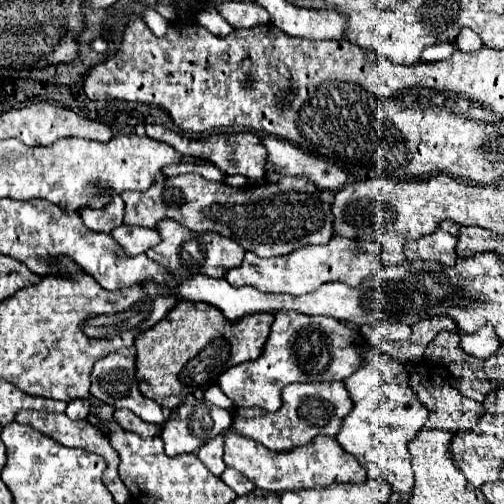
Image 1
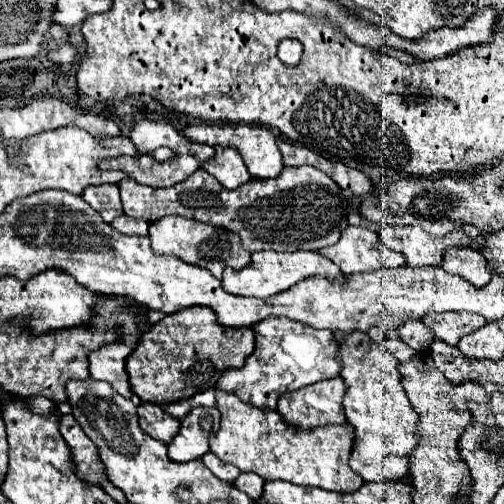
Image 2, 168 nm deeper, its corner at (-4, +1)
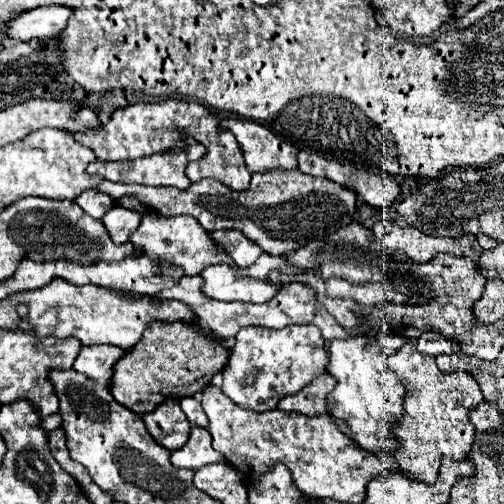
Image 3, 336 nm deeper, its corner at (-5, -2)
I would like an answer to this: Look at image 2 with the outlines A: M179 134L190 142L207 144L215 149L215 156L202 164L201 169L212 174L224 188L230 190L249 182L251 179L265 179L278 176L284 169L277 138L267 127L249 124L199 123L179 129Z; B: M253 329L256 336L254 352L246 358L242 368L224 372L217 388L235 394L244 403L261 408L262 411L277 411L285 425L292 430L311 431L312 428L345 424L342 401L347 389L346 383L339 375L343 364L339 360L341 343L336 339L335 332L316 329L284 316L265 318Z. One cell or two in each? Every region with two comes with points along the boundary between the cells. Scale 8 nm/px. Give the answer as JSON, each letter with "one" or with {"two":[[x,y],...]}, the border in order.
{"A":{"two":[[214,148],[217,146],[222,148],[231,147],[240,157],[251,178]]},"B":{"two":[[338,374],[336,377],[319,379],[311,384],[286,391],[278,399],[275,409]]}}

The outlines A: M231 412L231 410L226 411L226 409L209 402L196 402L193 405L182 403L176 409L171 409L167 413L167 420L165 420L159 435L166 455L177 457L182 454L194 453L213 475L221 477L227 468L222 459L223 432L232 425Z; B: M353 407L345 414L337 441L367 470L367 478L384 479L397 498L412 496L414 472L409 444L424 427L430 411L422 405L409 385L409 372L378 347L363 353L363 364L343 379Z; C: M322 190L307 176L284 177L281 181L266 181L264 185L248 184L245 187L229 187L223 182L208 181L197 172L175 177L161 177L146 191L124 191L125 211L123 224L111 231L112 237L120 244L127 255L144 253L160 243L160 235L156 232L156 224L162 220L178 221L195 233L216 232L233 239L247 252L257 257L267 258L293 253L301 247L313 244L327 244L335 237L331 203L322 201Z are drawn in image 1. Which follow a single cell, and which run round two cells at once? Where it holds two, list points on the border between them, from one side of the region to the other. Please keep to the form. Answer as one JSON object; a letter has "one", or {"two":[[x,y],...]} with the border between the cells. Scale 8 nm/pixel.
{"A":{"two":[[222,434],[218,434],[205,442],[195,454]]},"B":"one","C":{"two":[[123,224],[139,226],[155,228]]}}

